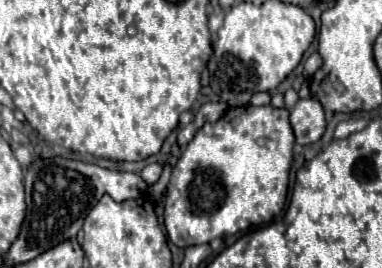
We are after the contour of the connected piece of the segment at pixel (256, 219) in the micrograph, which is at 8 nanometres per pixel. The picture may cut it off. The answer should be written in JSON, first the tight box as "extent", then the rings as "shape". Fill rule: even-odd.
{"extent":[164,105,294,249],"shape":[[[270,105],[234,107],[216,123],[204,123],[182,151],[170,177],[164,209],[164,227],[170,241],[186,249],[210,243],[212,239],[226,239],[240,231],[252,231],[252,223],[272,223],[286,203],[292,147],[294,133],[286,109],[272,109]]]}

